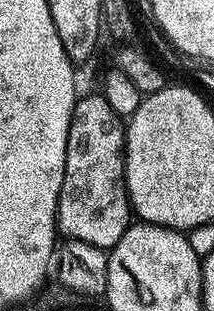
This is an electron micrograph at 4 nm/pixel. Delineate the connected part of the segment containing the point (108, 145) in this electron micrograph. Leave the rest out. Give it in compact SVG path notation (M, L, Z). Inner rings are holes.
M104 93L89 94L86 98L85 95L78 97L69 125L65 171L57 205L57 229L66 239L83 240L108 252L121 239L125 229L131 225L129 189L125 187L126 129L122 115L117 114L115 108L111 108L111 104L107 104Z

